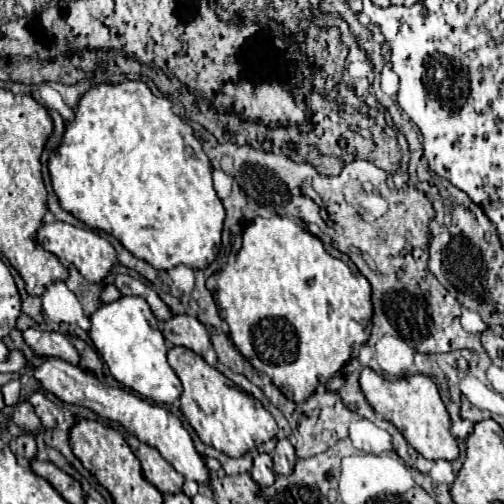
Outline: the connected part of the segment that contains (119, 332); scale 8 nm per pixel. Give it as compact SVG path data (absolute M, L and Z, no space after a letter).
M122 295L118 301L104 303L90 315L90 323L92 327L88 335L120 385L136 391L144 399L152 399L154 403L174 403L180 397L182 385L166 361L168 349L158 329L158 319L142 297Z

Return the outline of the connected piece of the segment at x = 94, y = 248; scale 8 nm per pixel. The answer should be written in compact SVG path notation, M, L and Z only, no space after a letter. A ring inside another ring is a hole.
M54 221L54 223L44 223L38 233L38 243L54 253L60 261L64 261L66 265L74 265L80 275L84 275L84 279L92 279L92 283L100 283L112 269L112 265L116 263L116 251L110 245L108 239L104 239L98 231L94 229L82 229L82 227L74 227L70 223L64 221Z

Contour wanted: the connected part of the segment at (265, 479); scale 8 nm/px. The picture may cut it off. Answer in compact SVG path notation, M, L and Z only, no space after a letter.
M266 453L258 455L254 459L254 463L252 463L250 475L252 475L252 479L258 485L272 485L274 483L274 473L272 473L272 459L270 459L270 455L266 455Z

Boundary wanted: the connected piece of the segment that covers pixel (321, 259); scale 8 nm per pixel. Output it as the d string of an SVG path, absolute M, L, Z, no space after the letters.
M256 217L242 233L242 247L228 257L228 263L224 269L216 271L214 275L208 277L206 281L206 287L208 291L212 291L212 297L216 301L216 307L220 311L220 317L228 323L230 327L230 339L234 341L236 349L250 361L250 365L260 371L260 373L266 373L272 383L288 397L292 399L294 403L302 403L304 399L308 399L308 395L312 395L312 391L318 387L320 383L320 377L324 377L324 381L328 381L330 377L334 377L352 357L352 351L354 351L354 345L356 343L366 343L368 337L370 337L370 317L372 317L372 303L370 303L370 283L364 279L364 275L360 275L356 269L354 273L350 271L350 267L340 261L340 259L334 259L332 255L326 253L322 241L308 233L304 227L300 227L298 223L294 223L292 219L288 217L270 217L270 219L264 219L264 217Z

